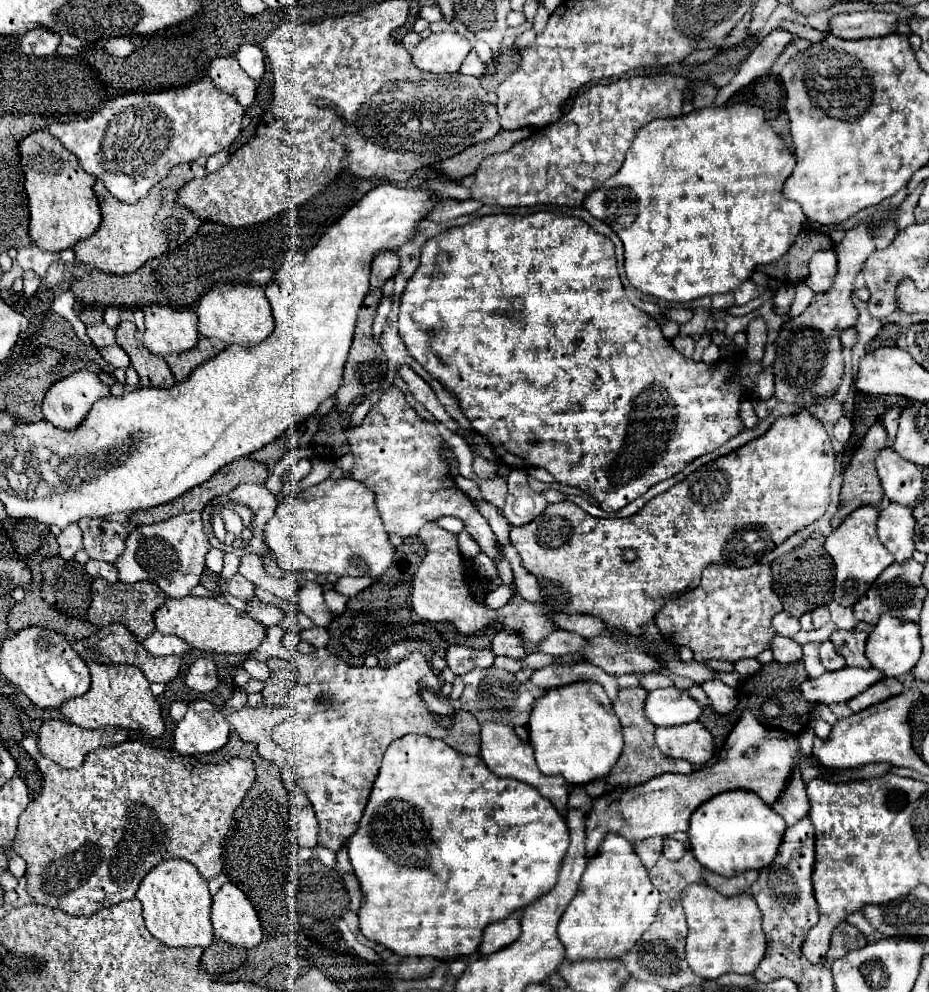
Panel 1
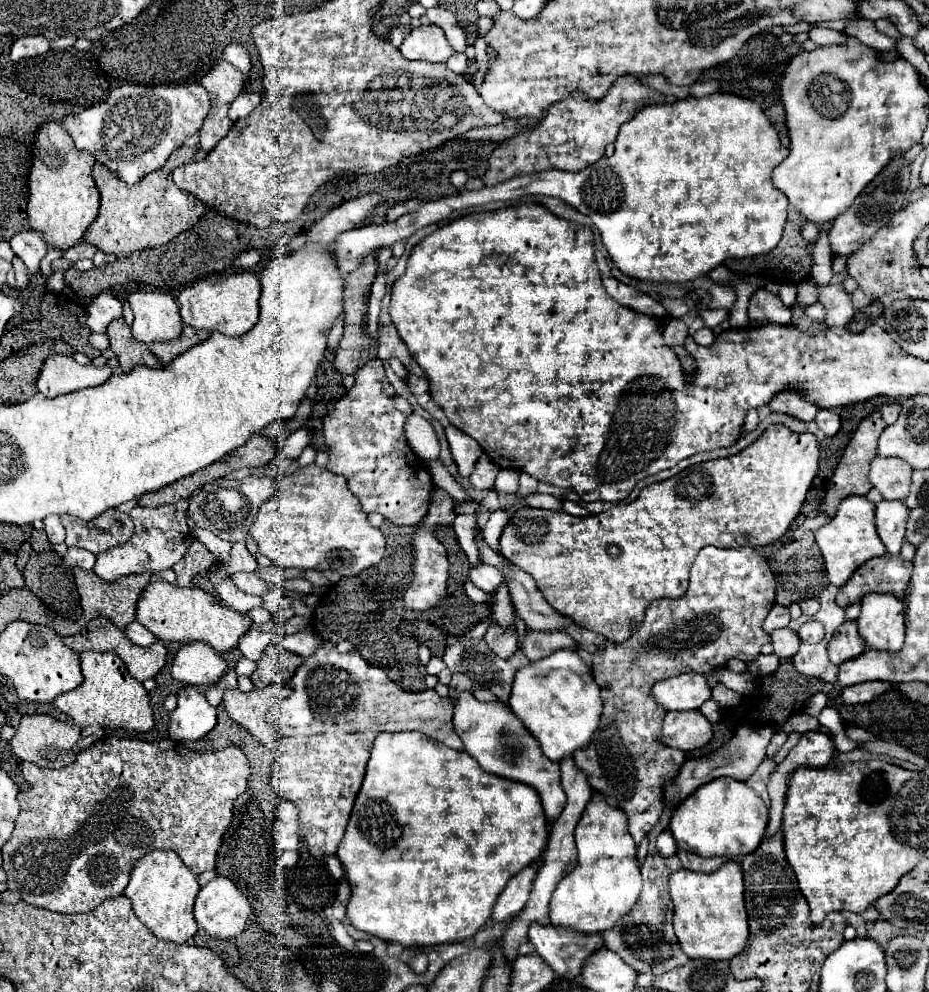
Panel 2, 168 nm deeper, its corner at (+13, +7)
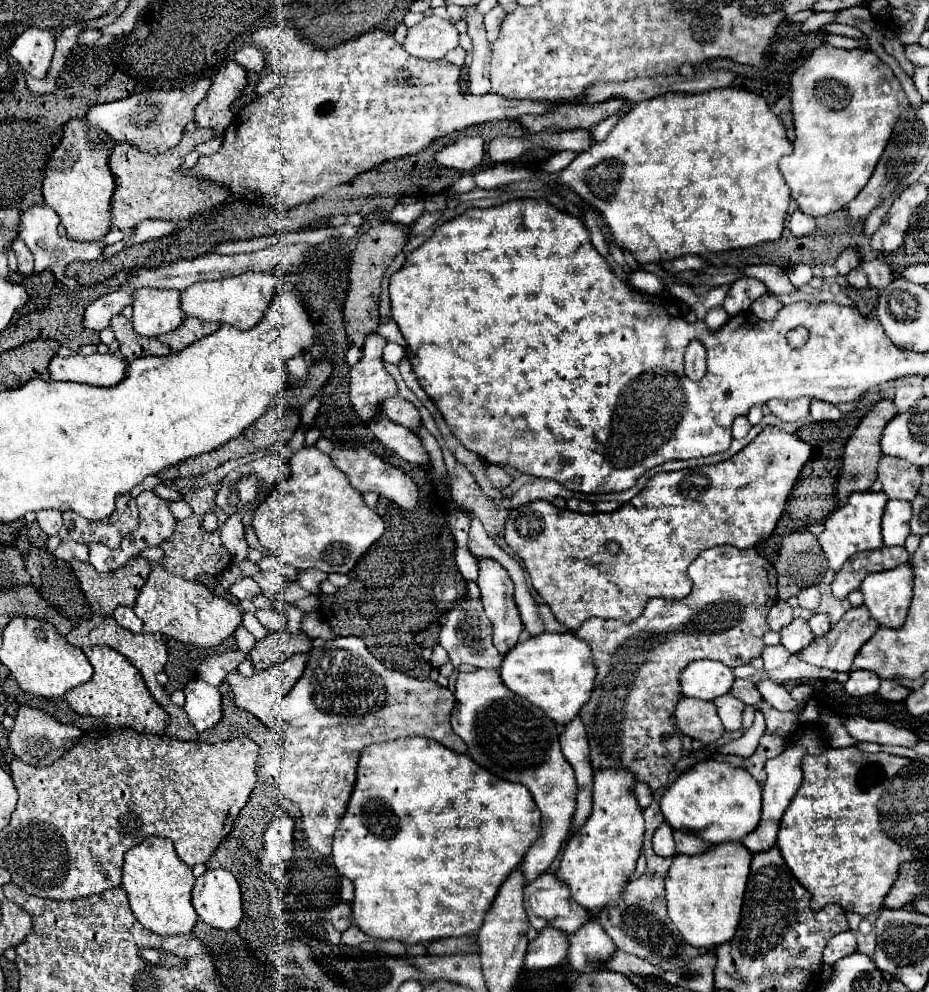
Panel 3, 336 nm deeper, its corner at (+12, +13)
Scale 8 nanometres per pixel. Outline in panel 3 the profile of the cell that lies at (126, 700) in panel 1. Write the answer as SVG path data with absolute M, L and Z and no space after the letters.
M84 647L82 651L94 667L94 675L88 683L78 685L64 695L70 707L80 715L92 715L96 719L102 719L110 727L130 727L138 733L152 735L164 733L170 717L150 695L140 671L124 655L110 647Z

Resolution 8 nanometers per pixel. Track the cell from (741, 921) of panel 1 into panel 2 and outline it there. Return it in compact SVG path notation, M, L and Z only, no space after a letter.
M737 861L725 863L711 875L679 869L669 879L669 893L675 905L673 929L689 959L729 961L743 951L749 937L749 921L743 903L743 873Z

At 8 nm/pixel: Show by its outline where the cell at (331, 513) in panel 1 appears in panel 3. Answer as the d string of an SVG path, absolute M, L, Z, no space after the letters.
M304 445L290 459L292 475L282 481L256 509L252 527L260 545L296 569L348 573L362 553L382 537L384 521L370 509L360 491L348 485L328 455Z

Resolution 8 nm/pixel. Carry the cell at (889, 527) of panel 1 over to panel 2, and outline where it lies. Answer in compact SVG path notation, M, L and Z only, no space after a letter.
M879 501L875 509L875 525L877 533L887 547L889 555L899 555L903 535L905 535L905 523L907 523L909 509L903 501Z

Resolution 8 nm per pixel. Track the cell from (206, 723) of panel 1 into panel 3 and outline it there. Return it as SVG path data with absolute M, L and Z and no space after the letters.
M194 679L184 687L184 693L184 709L198 731L212 729L222 719L222 695L218 687L206 683L204 679Z

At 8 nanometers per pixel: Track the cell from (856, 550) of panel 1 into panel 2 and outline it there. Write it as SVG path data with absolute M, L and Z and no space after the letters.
M851 495L845 497L837 509L837 515L823 527L819 527L815 535L815 543L823 555L827 579L831 585L841 587L845 585L851 575L861 567L861 563L869 561L871 557L881 557L885 553L885 545L881 543L875 531L875 505L867 501L867 497Z

